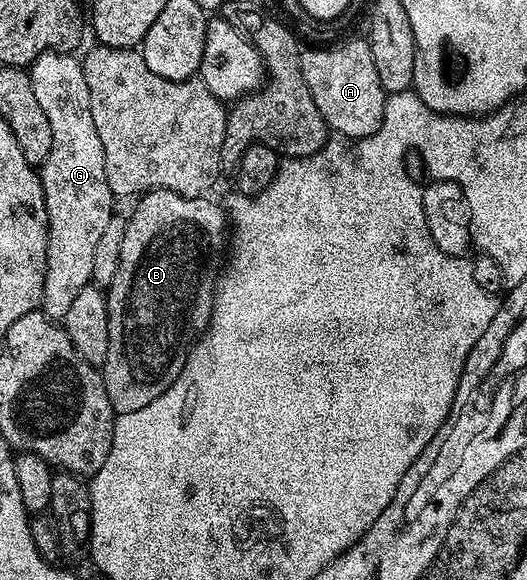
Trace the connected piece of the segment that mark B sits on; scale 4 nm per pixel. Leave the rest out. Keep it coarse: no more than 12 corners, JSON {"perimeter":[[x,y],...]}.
{"perimeter":[[150,189],[107,288],[114,414],[183,371],[209,327],[227,213]]}

